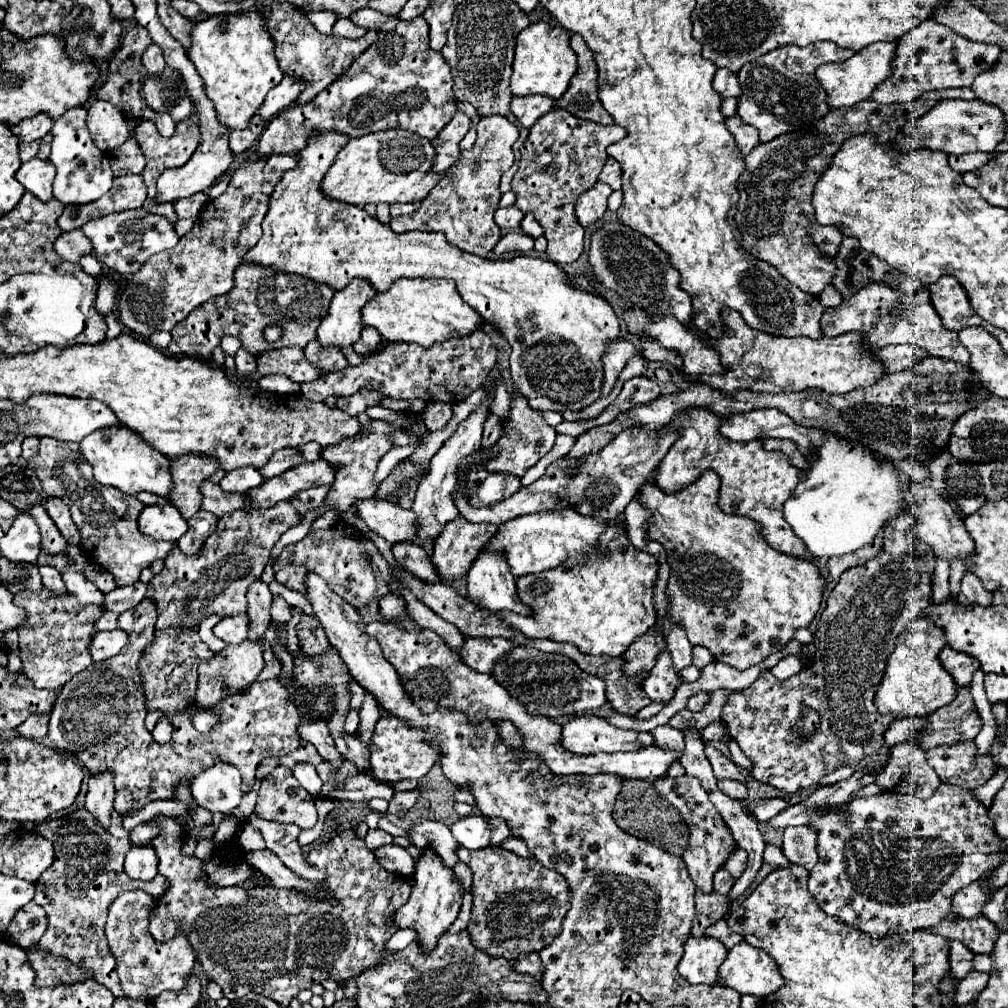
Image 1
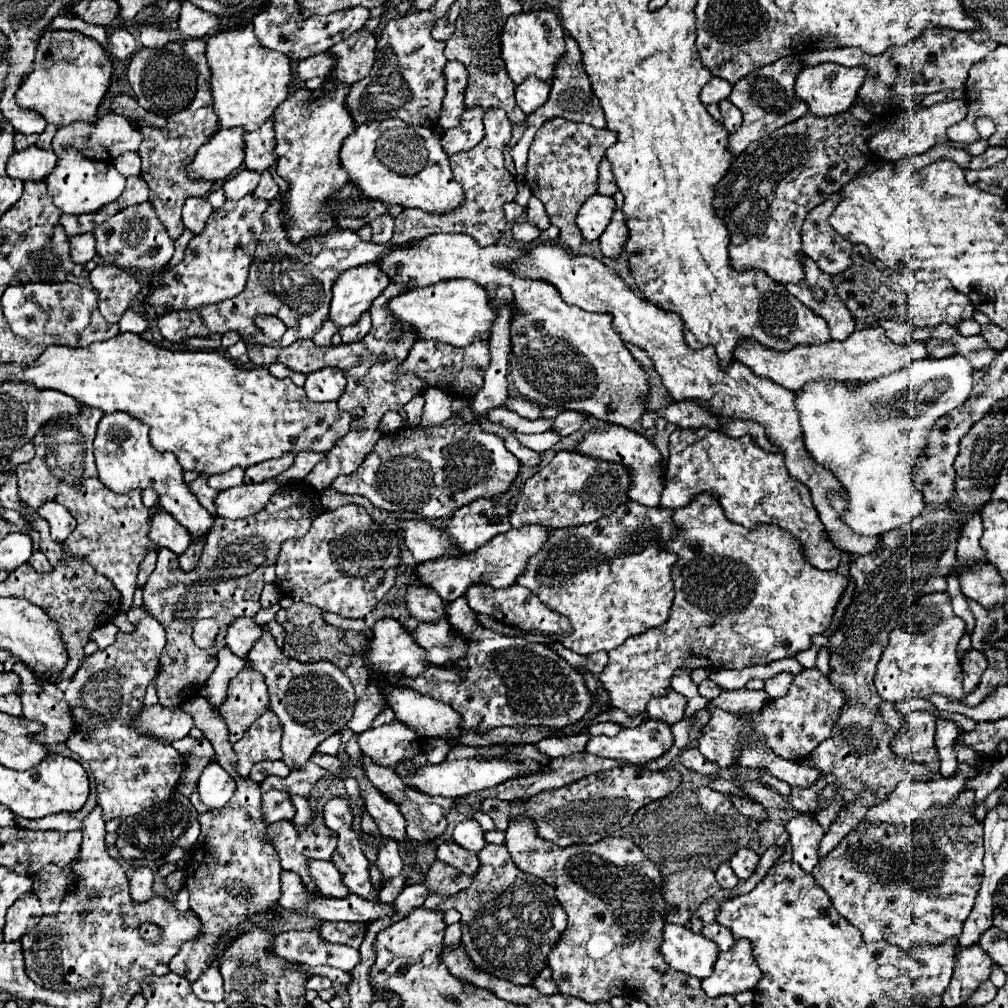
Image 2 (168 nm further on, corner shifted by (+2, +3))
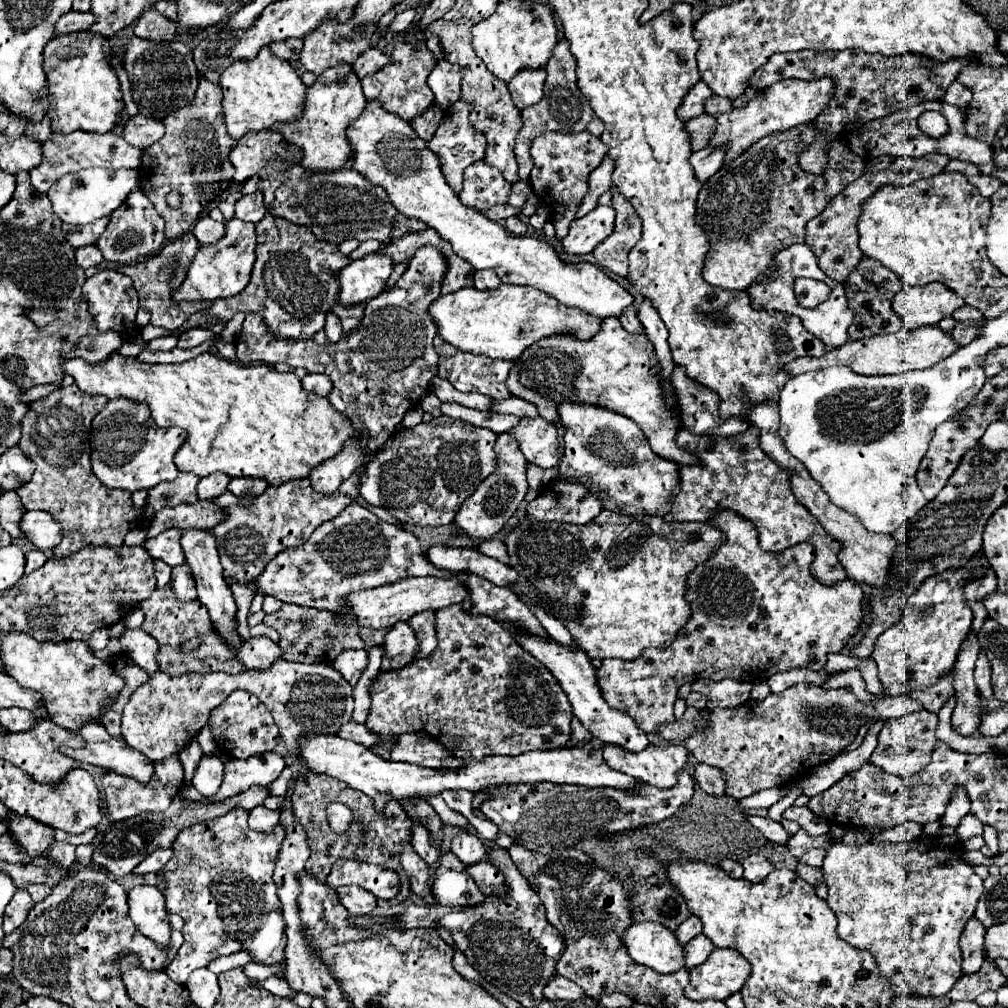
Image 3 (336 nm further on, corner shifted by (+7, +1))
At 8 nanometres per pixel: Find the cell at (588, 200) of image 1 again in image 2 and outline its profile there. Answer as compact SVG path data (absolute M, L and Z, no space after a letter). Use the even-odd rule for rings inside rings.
M599 192L587 198L587 202L583 202L581 210L577 212L577 226L587 242L597 240L603 234L603 230L611 222L613 210L615 210L615 200Z

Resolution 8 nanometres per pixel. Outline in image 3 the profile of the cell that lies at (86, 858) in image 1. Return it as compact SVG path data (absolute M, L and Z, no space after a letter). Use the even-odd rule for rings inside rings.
M32 884L32 886L28 888L28 892L30 892L32 900L38 902L38 900L44 900L44 898L52 892L52 888L50 888L48 884Z

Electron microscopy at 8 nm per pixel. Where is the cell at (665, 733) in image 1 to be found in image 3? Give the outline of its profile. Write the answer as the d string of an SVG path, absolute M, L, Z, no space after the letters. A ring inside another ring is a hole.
M698 764L694 778L700 790L706 792L708 796L716 796L716 798L726 796L726 782L720 770L714 770L712 766L706 766L706 764Z

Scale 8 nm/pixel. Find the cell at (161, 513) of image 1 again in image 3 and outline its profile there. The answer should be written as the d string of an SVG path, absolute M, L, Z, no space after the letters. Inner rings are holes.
M170 528L154 538L148 538L144 548L150 552L152 558L156 560L162 560L166 562L168 566L180 566L184 564L184 552L182 552L182 546L180 546L180 536L182 532L176 530L176 528Z

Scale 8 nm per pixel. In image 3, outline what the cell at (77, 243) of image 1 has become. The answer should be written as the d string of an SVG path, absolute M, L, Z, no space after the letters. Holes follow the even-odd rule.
M86 246L86 248L76 250L76 264L84 270L92 268L92 266L100 266L102 262L104 262L104 256L98 250L98 246Z

